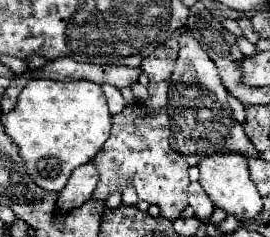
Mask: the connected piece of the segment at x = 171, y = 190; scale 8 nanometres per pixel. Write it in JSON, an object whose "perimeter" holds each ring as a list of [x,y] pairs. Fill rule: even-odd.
{"perimeter":[[[157,47],[149,57],[145,57],[141,68],[147,74],[149,85],[149,101],[145,103],[131,103],[127,105],[119,115],[113,117],[111,137],[105,141],[101,151],[91,159],[91,165],[99,171],[99,183],[93,191],[93,199],[107,199],[113,191],[123,191],[129,183],[135,187],[139,199],[147,201],[149,205],[157,205],[161,209],[161,215],[169,221],[175,221],[181,217],[181,211],[187,207],[187,187],[189,187],[189,165],[183,155],[175,153],[169,147],[169,115],[167,115],[167,89],[169,89],[169,77],[173,71],[173,65],[177,61],[177,53],[171,47]]]}

